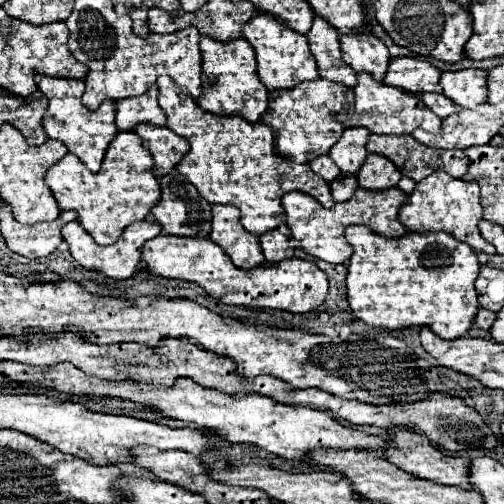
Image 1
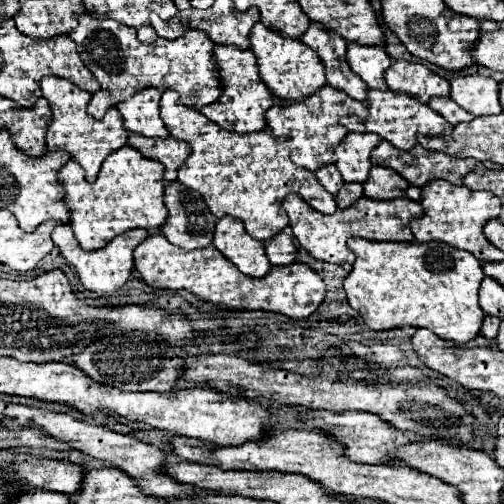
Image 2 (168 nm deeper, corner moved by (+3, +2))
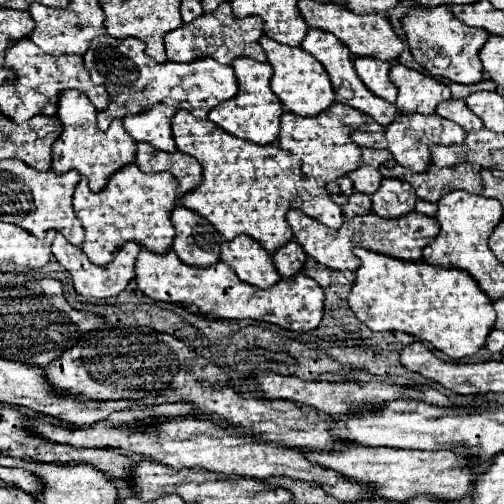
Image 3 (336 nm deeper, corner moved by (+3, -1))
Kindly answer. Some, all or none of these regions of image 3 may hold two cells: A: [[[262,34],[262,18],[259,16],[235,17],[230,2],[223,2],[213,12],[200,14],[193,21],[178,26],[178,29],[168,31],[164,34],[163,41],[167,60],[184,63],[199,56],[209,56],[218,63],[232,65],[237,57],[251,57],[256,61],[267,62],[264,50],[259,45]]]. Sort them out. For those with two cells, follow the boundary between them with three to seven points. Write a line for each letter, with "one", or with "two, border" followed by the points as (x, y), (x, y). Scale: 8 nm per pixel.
A: one

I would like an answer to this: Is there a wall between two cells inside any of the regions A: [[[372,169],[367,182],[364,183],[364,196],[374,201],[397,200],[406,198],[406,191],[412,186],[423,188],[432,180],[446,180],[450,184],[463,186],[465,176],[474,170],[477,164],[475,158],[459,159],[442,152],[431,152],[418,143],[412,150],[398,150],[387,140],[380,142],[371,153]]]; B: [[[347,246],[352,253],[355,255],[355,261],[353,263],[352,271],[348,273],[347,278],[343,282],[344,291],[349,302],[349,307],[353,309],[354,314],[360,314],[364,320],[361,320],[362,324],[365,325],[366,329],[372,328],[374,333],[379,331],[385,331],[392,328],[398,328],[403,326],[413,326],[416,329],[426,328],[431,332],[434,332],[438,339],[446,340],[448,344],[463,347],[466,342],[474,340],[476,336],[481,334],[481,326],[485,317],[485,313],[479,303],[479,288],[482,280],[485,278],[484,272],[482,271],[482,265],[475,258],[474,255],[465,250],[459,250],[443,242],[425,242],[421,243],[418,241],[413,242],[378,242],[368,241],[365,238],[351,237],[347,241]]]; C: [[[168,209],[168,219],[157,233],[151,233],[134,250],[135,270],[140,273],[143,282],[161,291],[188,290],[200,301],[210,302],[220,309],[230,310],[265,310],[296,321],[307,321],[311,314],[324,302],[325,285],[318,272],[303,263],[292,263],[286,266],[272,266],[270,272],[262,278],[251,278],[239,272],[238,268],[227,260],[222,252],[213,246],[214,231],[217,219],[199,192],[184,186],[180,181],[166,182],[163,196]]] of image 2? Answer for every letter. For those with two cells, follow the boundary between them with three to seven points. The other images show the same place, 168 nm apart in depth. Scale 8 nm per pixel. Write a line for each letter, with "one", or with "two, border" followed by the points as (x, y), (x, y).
A: two, border (373, 165), (389, 167), (411, 184)
B: one
C: two, border (158, 232), (174, 245), (184, 249), (196, 249), (212, 245)

